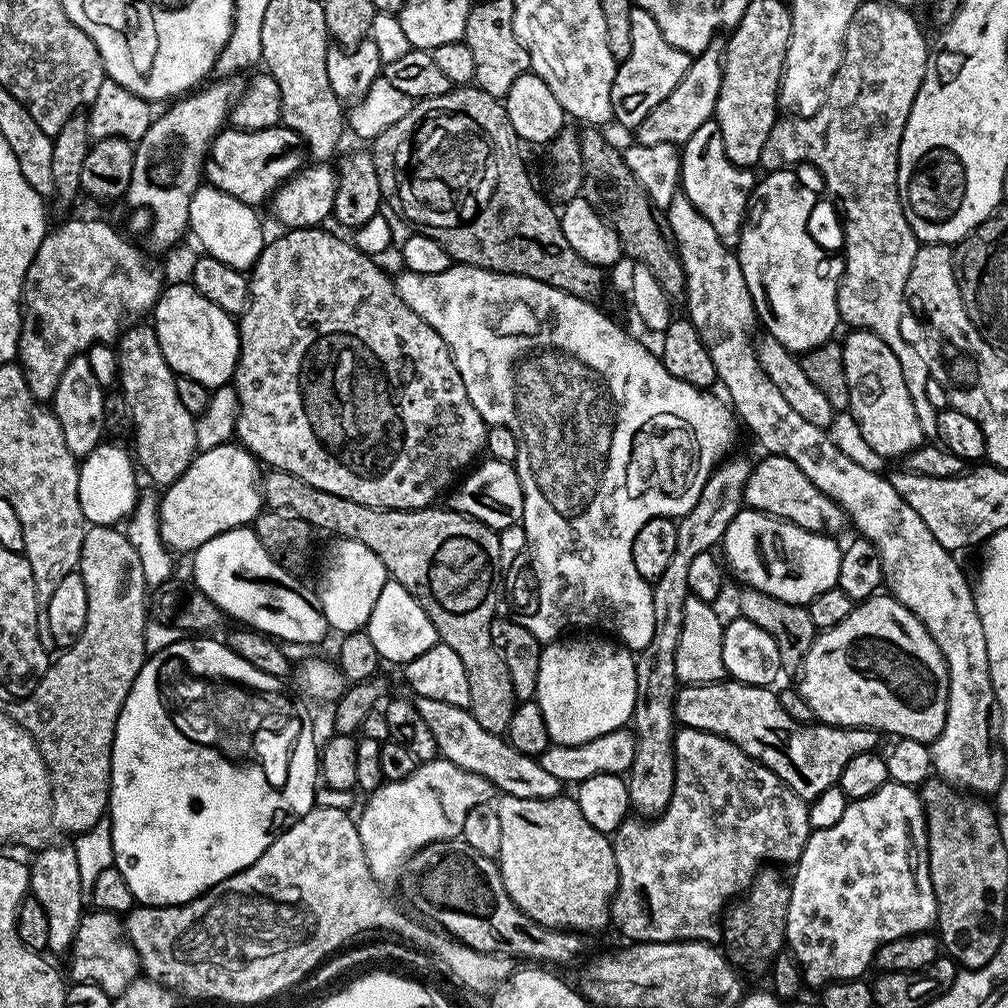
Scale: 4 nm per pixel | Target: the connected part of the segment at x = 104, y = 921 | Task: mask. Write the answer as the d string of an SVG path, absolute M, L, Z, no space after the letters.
M85 911L70 949L72 956L72 980L77 984L93 984L109 998L118 997L137 980L140 961L132 945L122 935L122 920L115 912Z

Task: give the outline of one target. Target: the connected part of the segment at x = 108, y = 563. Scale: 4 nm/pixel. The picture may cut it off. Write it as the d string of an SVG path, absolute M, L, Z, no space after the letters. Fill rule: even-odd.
M94 524L85 531L78 571L82 582L86 582L86 626L78 642L63 649L59 653L60 657L57 660L55 657L49 663L46 674L29 696L17 699L6 708L9 718L23 726L39 746L48 767L48 777L52 780L52 802L58 806L60 828L71 834L90 830L94 822L105 819L108 811L116 723L146 659L144 626L146 597L150 592L150 586L142 574L138 550L130 546L127 531L111 524Z

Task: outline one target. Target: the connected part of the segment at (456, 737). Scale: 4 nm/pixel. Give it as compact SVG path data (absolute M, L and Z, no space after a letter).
M416 696L414 703L426 726L430 726L437 749L448 748L446 759L454 762L454 766L462 766L462 770L482 774L482 778L496 787L497 793L514 798L554 798L561 795L561 780L546 771L537 757L514 750L503 735L495 736L490 734L490 730L482 730L468 709L422 696Z

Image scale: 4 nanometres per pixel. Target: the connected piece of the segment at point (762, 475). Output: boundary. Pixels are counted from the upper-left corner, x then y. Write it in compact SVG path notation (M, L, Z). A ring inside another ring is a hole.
M773 456L763 457L765 460L756 460L752 466L750 478L746 478L744 487L744 502L751 511L764 512L767 516L776 516L779 520L789 520L791 524L797 524L799 528L805 528L811 532L818 532L822 536L835 537L836 532L846 528L844 512L830 499L790 458Z

